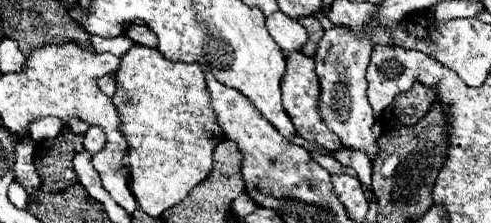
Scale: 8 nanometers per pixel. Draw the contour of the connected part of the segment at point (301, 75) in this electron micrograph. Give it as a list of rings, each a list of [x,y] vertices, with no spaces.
[[[291,52],[287,54],[287,70],[283,74],[283,82],[281,82],[281,90],[283,90],[283,106],[287,110],[287,114],[291,116],[297,132],[305,138],[305,140],[311,140],[311,142],[317,142],[321,144],[323,148],[335,152],[341,148],[341,142],[339,138],[335,138],[335,134],[323,124],[319,112],[317,112],[317,100],[319,100],[319,80],[317,80],[317,74],[313,72],[315,70],[315,62],[313,58],[307,58],[305,54],[301,52]]]

